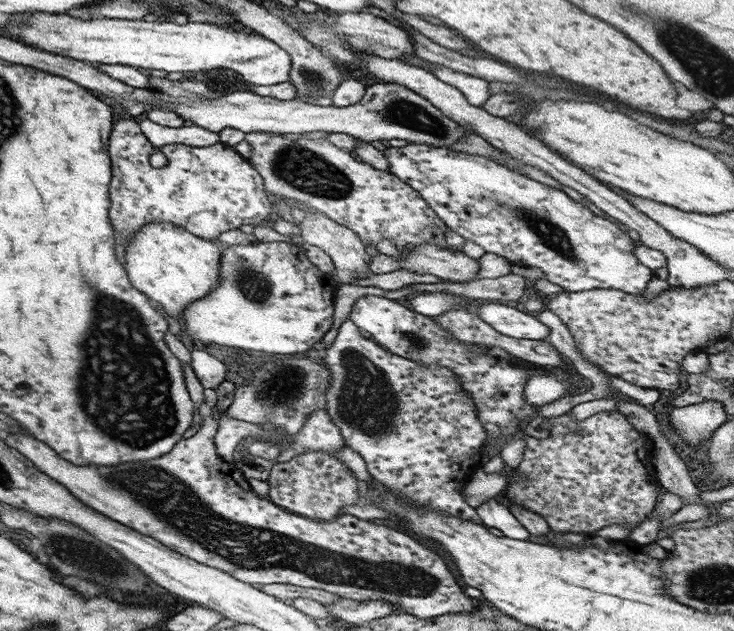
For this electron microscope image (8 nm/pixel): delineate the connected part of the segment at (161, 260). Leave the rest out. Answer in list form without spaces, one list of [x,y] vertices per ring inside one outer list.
[[[167,221],[147,223],[122,244],[125,249],[124,269],[131,286],[175,320],[191,302],[206,296],[218,284],[219,248],[183,227]]]

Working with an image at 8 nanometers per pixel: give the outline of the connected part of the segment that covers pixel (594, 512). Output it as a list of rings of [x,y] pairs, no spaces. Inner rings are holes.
[[[617,411],[597,412],[581,421],[572,420],[568,413],[529,424],[526,436],[522,438],[525,450],[520,463],[515,467],[515,476],[524,478],[511,480],[507,497],[513,503],[539,514],[546,520],[548,529],[553,531],[591,533],[607,525],[621,523],[627,523],[627,527],[636,530],[636,522],[642,524],[656,506],[655,497],[660,491],[660,485],[652,473],[653,450],[645,444],[645,436],[635,431]],[[537,426],[546,435],[540,435]]]

